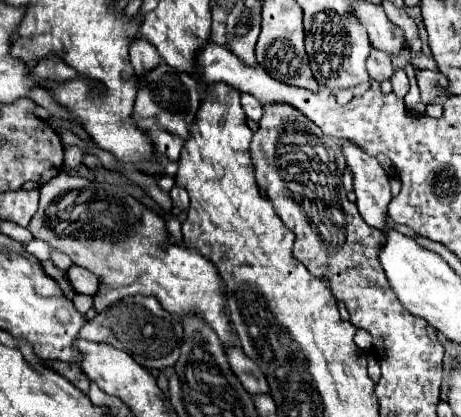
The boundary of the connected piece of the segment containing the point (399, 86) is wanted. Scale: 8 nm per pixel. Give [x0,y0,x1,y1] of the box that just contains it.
[391,70,409,98]

